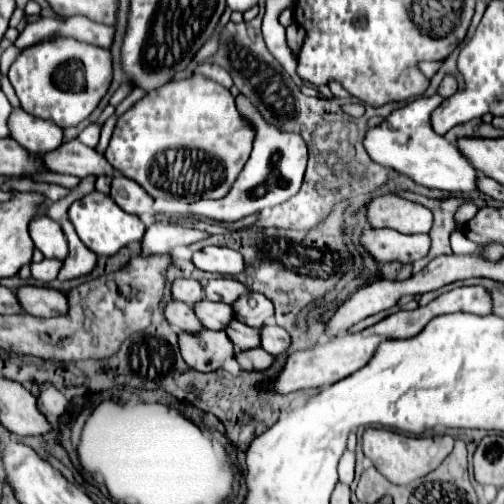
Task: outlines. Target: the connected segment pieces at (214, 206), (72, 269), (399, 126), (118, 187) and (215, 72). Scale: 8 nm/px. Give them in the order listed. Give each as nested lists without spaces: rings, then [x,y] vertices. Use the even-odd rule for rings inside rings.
[[[244,94],[236,96],[236,106],[238,106],[238,112],[256,126],[256,138],[254,138],[250,160],[246,162],[244,170],[240,172],[240,178],[234,182],[232,190],[224,198],[200,200],[192,204],[192,214],[210,218],[210,220],[218,220],[218,222],[236,222],[250,214],[258,214],[264,208],[278,206],[286,202],[288,198],[292,198],[302,186],[306,160],[308,160],[306,142],[298,132],[284,132],[284,130],[278,130],[278,126],[264,122],[256,106],[252,106],[252,102],[248,102]],[[278,154],[284,158],[284,162],[278,162]]]
[[[64,216],[64,218],[60,220],[60,226],[62,226],[62,230],[64,230],[66,238],[68,238],[70,254],[68,254],[68,258],[64,260],[64,266],[62,266],[60,274],[58,274],[58,278],[60,278],[60,280],[72,280],[72,278],[76,278],[76,276],[90,274],[90,272],[94,270],[94,266],[96,266],[96,254],[92,254],[92,250],[88,250],[88,248],[80,242],[80,238],[76,236],[74,226],[72,226],[72,222],[68,220],[68,216]]]
[[[434,94],[430,98],[416,98],[414,102],[394,110],[380,126],[368,130],[364,136],[364,148],[374,162],[406,174],[420,186],[446,192],[472,192],[476,190],[476,170],[472,170],[472,164],[452,142],[438,136],[430,128],[430,112],[438,108],[443,100]]]
[[[116,174],[116,178],[112,178],[112,190],[110,196],[116,204],[120,204],[122,210],[126,210],[128,214],[152,214],[152,204],[154,200],[144,192],[142,186],[138,186],[136,182],[128,180],[122,174]]]
[[[202,62],[202,64],[198,64],[198,66],[196,66],[196,70],[194,70],[194,72],[202,74],[202,76],[206,76],[206,78],[210,78],[210,80],[218,82],[218,84],[222,84],[224,88],[230,88],[230,86],[232,86],[232,78],[230,78],[230,74],[228,74],[224,68],[216,66],[216,64]]]

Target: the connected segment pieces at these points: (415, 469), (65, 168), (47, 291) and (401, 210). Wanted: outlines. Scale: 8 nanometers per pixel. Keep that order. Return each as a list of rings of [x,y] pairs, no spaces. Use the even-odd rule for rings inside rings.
[[[366,428],[362,434],[362,450],[364,456],[372,460],[376,470],[388,478],[392,484],[410,484],[416,478],[436,470],[440,462],[452,452],[454,438],[452,436],[430,436],[430,438],[410,438],[384,428]]]
[[[80,140],[66,142],[58,150],[40,156],[40,160],[44,162],[44,166],[48,166],[50,172],[72,174],[78,178],[86,178],[90,174],[112,174],[112,166],[108,164],[108,160]]]
[[[20,286],[16,290],[16,298],[24,312],[40,318],[60,316],[66,314],[68,302],[66,296],[54,288],[40,288],[40,286]]]
[[[396,194],[372,198],[366,204],[366,220],[372,228],[392,228],[402,234],[426,234],[432,228],[432,212],[428,208]]]

